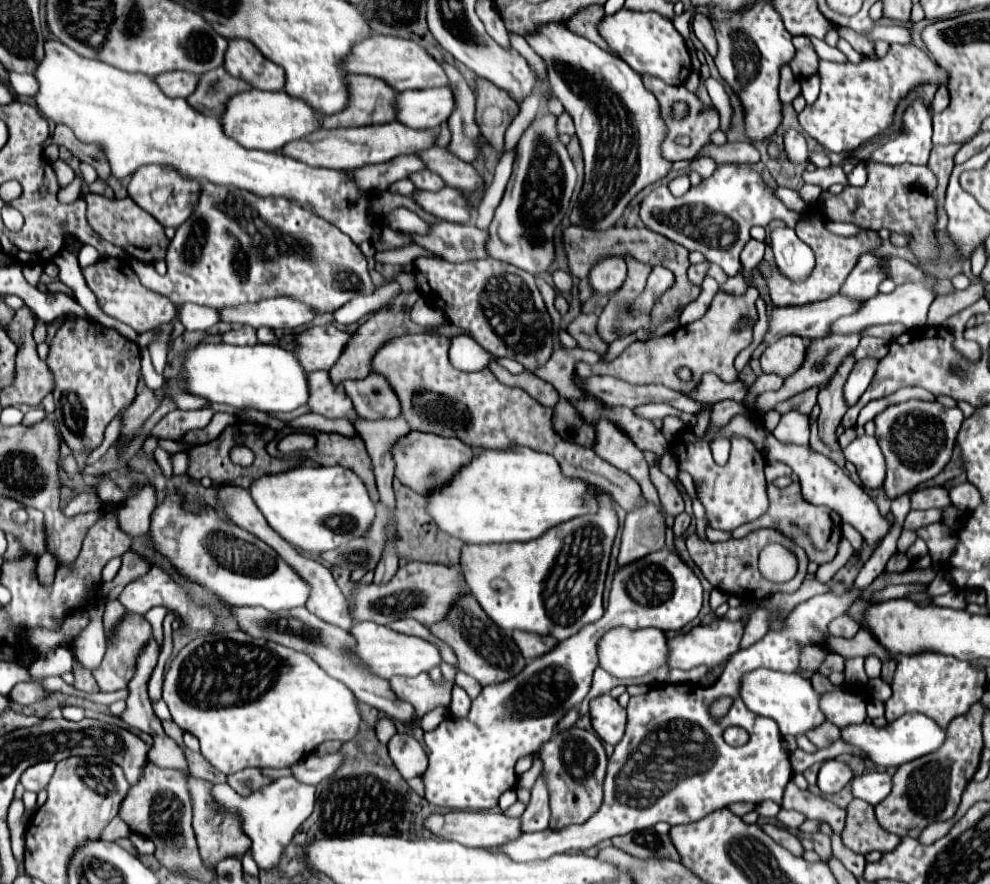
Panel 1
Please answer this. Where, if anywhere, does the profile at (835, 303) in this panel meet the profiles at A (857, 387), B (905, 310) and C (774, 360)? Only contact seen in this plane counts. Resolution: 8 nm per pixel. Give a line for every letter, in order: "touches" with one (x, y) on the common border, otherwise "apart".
A: apart
B: touches (842, 316)
C: touches (788, 335)

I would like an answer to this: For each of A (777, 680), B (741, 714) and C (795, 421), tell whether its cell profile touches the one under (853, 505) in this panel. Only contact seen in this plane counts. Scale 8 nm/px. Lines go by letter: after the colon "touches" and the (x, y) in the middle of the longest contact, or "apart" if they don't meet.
A: apart
B: touches (886, 535)
C: touches (787, 443)

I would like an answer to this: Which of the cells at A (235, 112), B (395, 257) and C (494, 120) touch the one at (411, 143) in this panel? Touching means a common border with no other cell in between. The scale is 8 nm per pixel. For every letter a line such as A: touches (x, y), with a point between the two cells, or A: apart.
A: touches (299, 138)
B: apart
C: apart

